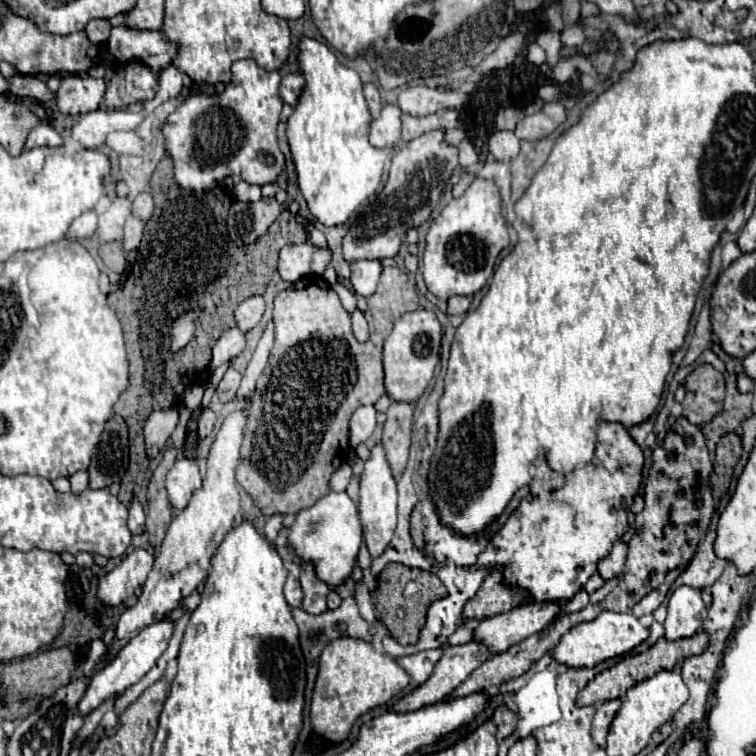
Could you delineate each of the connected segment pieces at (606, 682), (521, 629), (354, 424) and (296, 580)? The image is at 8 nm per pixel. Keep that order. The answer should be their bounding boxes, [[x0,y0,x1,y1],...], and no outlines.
[[578,632,710,704],[474,600,568,654],[350,406,376,446],[284,564,302,608]]

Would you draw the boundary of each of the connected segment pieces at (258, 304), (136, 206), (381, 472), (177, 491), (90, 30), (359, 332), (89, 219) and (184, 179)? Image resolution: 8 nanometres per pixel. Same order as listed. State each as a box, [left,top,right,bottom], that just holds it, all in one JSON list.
[[236,296,266,332],[132,190,154,220],[360,446,396,558],[166,458,200,510],[86,20,112,44],[352,308,368,342],[66,212,98,238],[162,60,286,190]]

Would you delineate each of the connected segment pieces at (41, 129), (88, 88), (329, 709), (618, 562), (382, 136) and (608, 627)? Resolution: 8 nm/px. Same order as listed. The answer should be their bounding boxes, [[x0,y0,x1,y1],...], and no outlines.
[[26,122,62,150],[58,76,106,116],[310,636,412,742],[598,540,628,580],[370,104,402,148],[554,612,650,668]]

